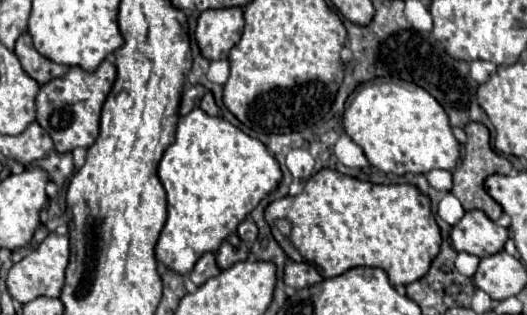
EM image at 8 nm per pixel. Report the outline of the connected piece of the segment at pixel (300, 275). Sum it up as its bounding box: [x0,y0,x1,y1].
[283,263,323,289]

